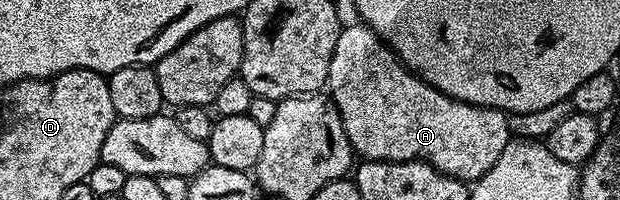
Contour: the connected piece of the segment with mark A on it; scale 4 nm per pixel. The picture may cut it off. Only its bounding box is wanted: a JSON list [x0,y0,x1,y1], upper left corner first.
[328,23,512,183]

